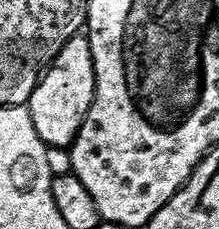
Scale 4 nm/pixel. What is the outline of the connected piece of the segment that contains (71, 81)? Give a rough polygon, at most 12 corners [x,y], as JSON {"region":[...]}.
{"region":[[87,36],[68,38],[28,97],[34,131],[71,146],[94,99]]}

